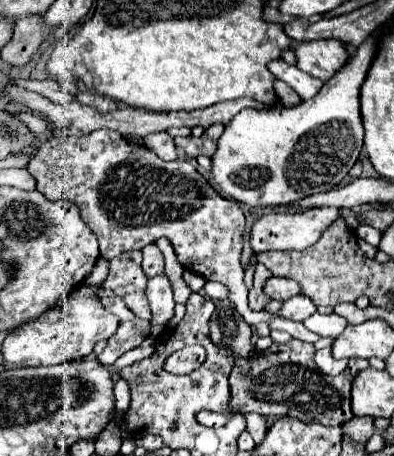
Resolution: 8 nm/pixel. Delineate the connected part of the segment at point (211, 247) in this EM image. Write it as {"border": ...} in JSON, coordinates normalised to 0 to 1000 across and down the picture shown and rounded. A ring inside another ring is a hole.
{"border":[[[249,283],[239,292],[223,292],[218,300],[132,300],[117,309],[96,336],[76,349],[71,375],[86,384],[96,397],[96,419],[117,428],[122,441],[178,441],[198,450],[208,485],[239,507],[239,515],[254,529],[254,559],[269,564],[269,572],[340,546],[365,546],[365,537],[386,533],[391,524],[426,520],[431,533],[442,537],[442,550],[452,559],[452,572],[513,603],[528,616],[558,616],[584,634],[584,660],[594,664],[599,682],[635,704],[635,713],[655,713],[675,704],[685,721],[706,726],[731,726],[741,739],[802,752],[812,735],[782,726],[766,708],[756,704],[726,704],[721,695],[701,695],[690,686],[645,686],[629,673],[629,638],[619,625],[619,590],[609,581],[609,555],[614,555],[614,533],[619,533],[619,498],[624,480],[614,458],[604,454],[599,441],[563,432],[548,423],[533,401],[497,375],[497,366],[477,353],[411,353],[396,336],[386,336],[365,318],[340,318],[325,314],[305,292],[274,287],[274,283]],[[411,423],[431,423],[416,436],[442,436],[442,441],[406,441]]]}

